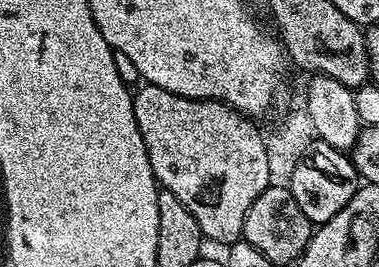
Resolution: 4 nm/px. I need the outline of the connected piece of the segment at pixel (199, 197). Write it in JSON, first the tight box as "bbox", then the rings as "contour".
{"bbox":[133,84,270,243],"contour":[[[150,84],[140,85],[139,88],[133,94],[137,128],[141,132],[141,140],[145,140],[145,152],[149,152],[155,181],[162,189],[173,192],[173,196],[177,196],[177,200],[193,212],[193,220],[197,220],[197,228],[201,228],[208,243],[240,241],[246,213],[261,192],[270,186],[265,138],[263,134],[259,135],[255,127],[258,125],[246,114],[239,114],[223,102],[177,96]]]}

